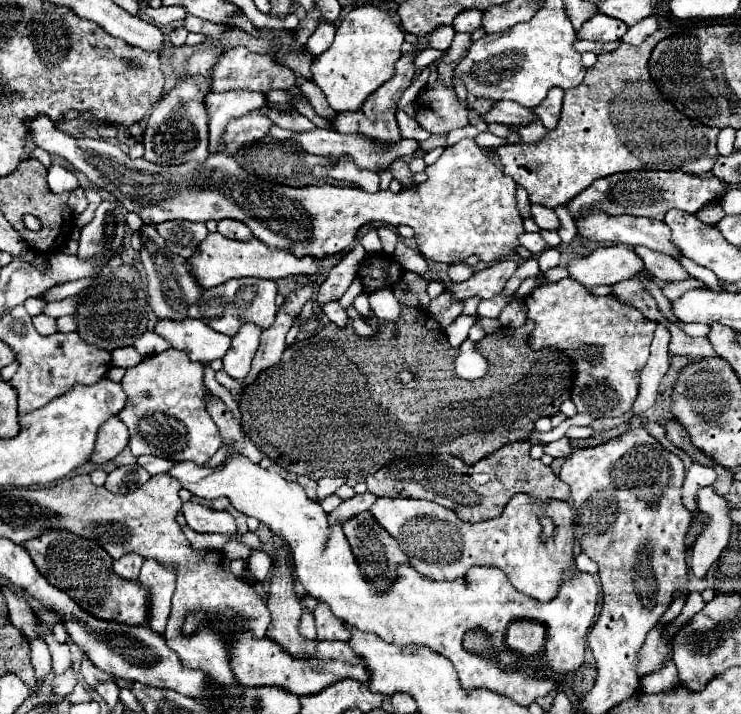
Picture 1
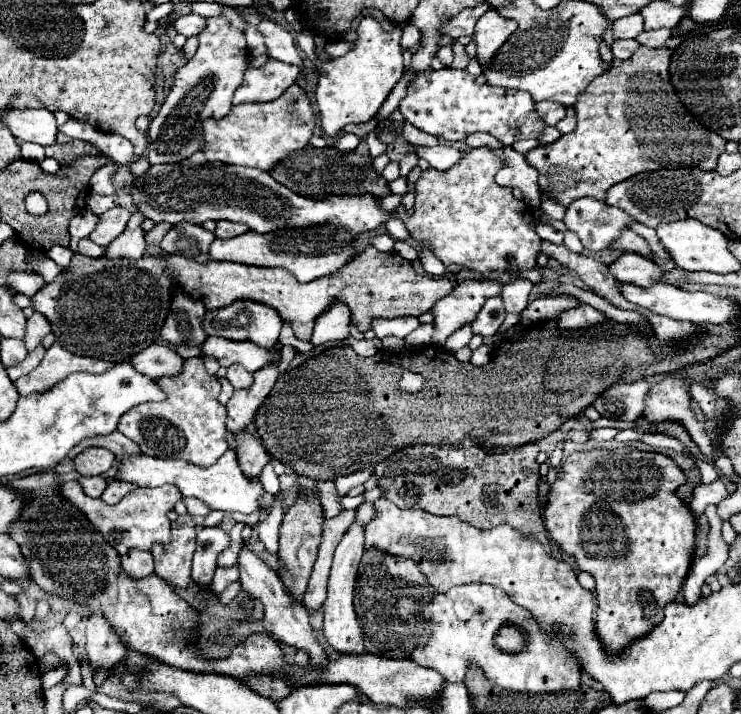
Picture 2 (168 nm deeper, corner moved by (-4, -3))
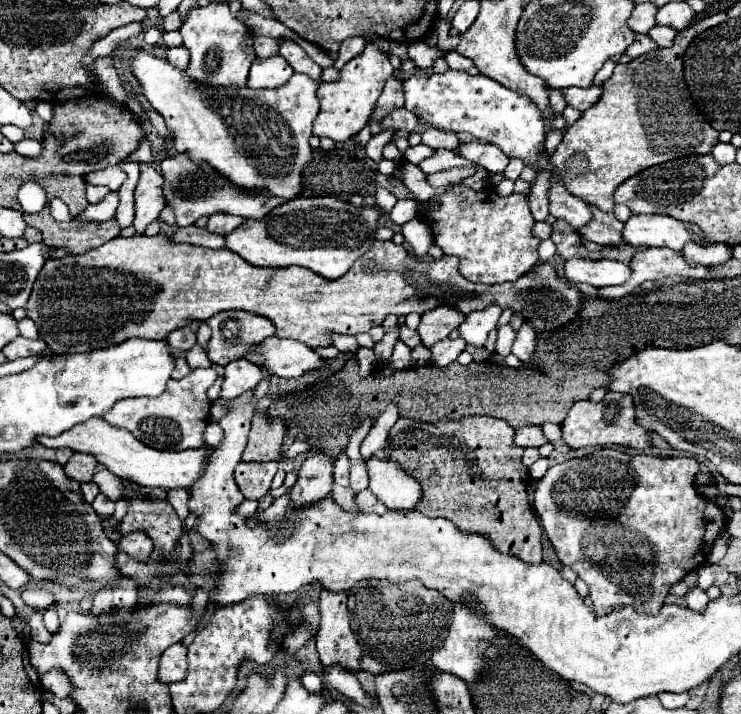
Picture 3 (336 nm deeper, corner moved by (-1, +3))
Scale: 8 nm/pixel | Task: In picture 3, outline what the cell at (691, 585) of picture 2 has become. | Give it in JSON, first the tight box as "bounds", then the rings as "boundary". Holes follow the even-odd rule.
{"bounds":[686,588,710,612],"boundary":[[[694,588],[692,592],[686,594],[686,606],[688,606],[690,610],[694,610],[694,612],[704,612],[706,606],[708,606],[708,602],[710,602],[710,600],[708,600],[706,592],[700,590],[700,588]]]}

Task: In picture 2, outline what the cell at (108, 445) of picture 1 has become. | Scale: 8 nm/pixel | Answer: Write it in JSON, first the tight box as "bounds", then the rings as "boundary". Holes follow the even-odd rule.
{"bounds":[73,446,115,476],"boundary":[[[93,446],[93,448],[87,448],[81,454],[77,454],[73,462],[75,462],[77,472],[81,472],[83,476],[99,476],[113,466],[115,456],[107,448],[95,448]]]}

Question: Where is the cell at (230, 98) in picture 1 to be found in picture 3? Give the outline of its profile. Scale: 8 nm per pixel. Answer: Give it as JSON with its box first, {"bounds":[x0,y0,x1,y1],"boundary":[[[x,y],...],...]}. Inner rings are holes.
{"bounds":[248,56,294,88],"boundary":[[[270,56],[270,58],[256,58],[250,76],[248,86],[250,88],[278,88],[290,80],[294,74],[292,66],[282,56]]]}

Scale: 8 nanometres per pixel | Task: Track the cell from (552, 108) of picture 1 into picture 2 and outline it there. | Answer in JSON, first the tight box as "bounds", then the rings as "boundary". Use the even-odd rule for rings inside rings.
{"bounds":[555,106,575,134],"boundary":[[[567,106],[567,116],[565,120],[561,120],[557,126],[555,126],[561,134],[567,134],[567,132],[573,132],[575,130],[575,110],[571,106]]]}

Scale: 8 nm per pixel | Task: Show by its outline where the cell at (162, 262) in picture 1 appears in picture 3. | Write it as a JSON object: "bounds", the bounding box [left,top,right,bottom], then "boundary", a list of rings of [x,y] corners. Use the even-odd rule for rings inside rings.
{"bounds":[166,324,198,350],"boundary":[[[188,324],[186,328],[180,328],[180,330],[170,332],[170,336],[166,340],[168,340],[168,344],[172,348],[190,350],[196,344],[196,330],[198,330],[198,324]]]}

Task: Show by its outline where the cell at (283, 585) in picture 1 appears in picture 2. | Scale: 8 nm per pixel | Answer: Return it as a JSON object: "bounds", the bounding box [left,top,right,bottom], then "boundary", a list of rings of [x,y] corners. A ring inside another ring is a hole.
{"bounds":[279,488,323,602],"boundary":[[[305,488],[305,494],[309,494],[309,502],[295,502],[291,510],[283,516],[283,524],[279,530],[279,562],[281,562],[281,582],[287,586],[287,592],[301,602],[305,590],[307,590],[307,580],[313,568],[313,562],[317,558],[317,546],[321,540],[321,522],[323,518],[323,508],[315,496],[313,488]]]}

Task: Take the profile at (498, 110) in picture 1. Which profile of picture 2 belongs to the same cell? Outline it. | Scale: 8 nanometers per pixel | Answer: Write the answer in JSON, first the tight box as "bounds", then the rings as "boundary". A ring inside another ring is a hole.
{"bounds":[535,102,565,126],"boundary":[[[539,102],[535,104],[537,114],[541,114],[541,120],[547,126],[555,126],[561,118],[565,118],[565,106],[557,104],[557,102]]]}

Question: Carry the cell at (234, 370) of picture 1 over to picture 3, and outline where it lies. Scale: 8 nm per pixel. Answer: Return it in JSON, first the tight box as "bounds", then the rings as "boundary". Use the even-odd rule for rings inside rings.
{"bounds":[220,358,266,400],"boundary":[[[246,358],[230,362],[230,366],[226,366],[224,370],[224,384],[220,392],[220,398],[224,400],[232,400],[248,390],[254,390],[266,376],[258,366],[250,364]]]}

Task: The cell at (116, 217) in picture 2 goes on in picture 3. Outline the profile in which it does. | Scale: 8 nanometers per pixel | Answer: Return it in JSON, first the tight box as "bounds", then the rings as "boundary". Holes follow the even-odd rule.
{"bounds":[114,164,138,228],"boundary":[[[134,164],[134,172],[128,172],[128,180],[120,188],[120,204],[118,204],[116,218],[114,218],[122,228],[132,226],[132,220],[134,220],[134,196],[132,196],[132,190],[134,190],[136,182],[138,182],[138,166]]]}

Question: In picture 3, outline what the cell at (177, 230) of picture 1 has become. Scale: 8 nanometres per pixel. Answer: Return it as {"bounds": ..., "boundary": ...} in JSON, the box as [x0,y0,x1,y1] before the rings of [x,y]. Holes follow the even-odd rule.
{"bounds":[172,226,224,248],"boundary":[[[186,226],[178,228],[176,234],[172,236],[174,242],[186,242],[186,244],[196,244],[196,246],[206,246],[206,248],[222,248],[224,246],[224,236],[212,234],[206,228],[198,226]]]}

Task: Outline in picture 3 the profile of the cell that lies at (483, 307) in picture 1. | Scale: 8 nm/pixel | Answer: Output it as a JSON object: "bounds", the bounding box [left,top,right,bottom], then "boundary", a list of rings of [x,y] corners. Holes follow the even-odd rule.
{"bounds":[458,304,502,346],"boundary":[[[490,304],[490,308],[482,310],[482,312],[472,312],[458,326],[460,338],[466,340],[466,344],[470,344],[470,346],[482,346],[486,342],[488,332],[496,328],[496,322],[498,322],[500,314],[502,314],[502,310],[494,308],[492,304]]]}

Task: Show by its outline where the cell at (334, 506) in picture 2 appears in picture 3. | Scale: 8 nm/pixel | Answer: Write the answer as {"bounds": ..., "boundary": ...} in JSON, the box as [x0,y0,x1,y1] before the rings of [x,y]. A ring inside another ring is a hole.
{"bounds":[332,484,358,512],"boundary":[[[334,484],[332,486],[332,494],[334,494],[334,502],[340,506],[340,508],[344,508],[346,512],[348,510],[358,510],[358,504],[356,504],[356,494],[350,490],[350,488],[344,488],[344,486],[340,486],[340,484]]]}

